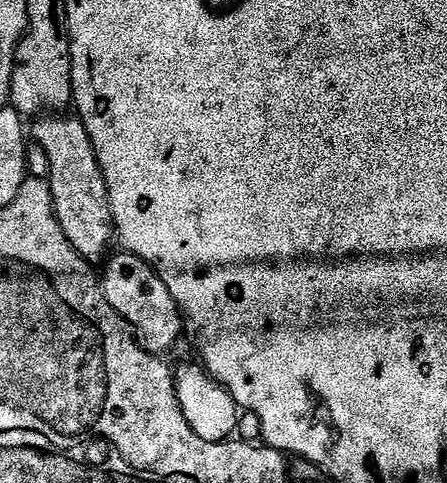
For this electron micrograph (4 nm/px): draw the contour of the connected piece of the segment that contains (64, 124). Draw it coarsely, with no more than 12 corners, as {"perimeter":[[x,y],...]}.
{"perimeter":[[76,115],[32,139],[67,242],[94,266],[115,229],[95,146]]}

